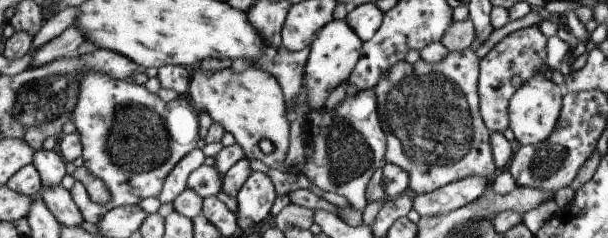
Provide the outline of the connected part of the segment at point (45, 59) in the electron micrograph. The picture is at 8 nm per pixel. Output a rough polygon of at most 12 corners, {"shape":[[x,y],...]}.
{"shape":[[72,25],[32,53],[29,68],[71,56],[84,41]]}

